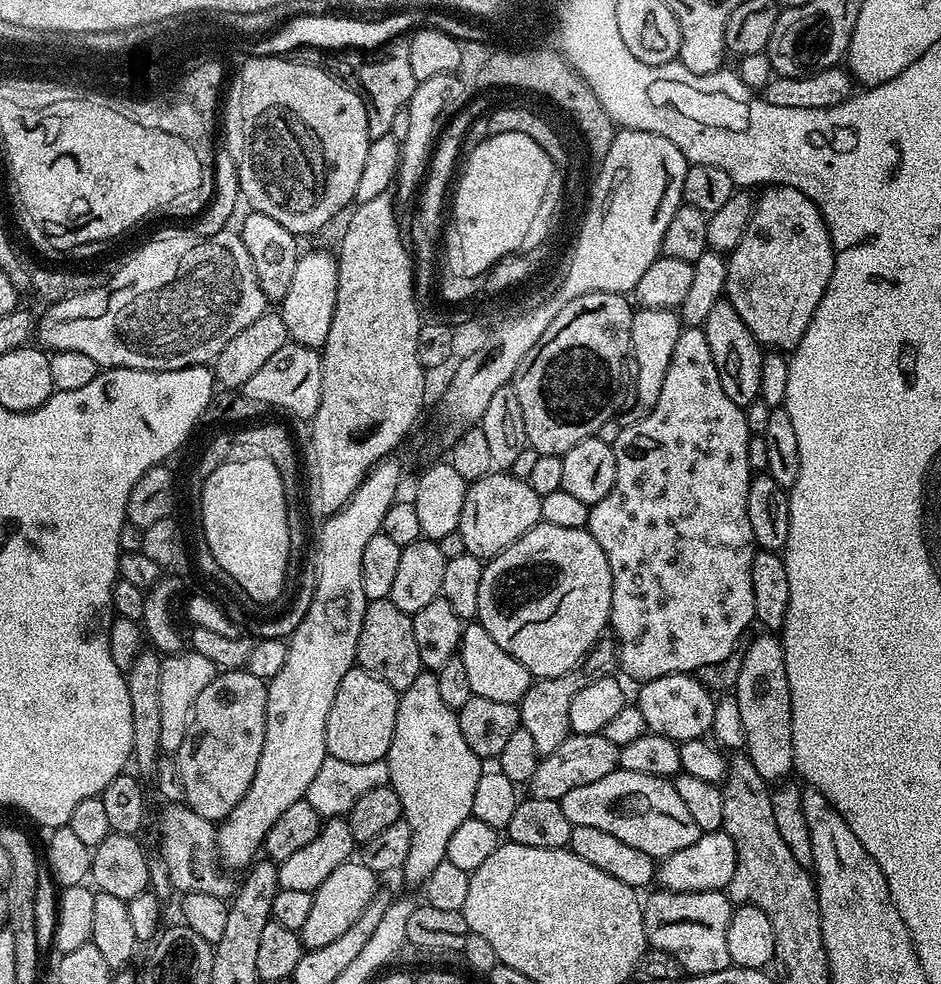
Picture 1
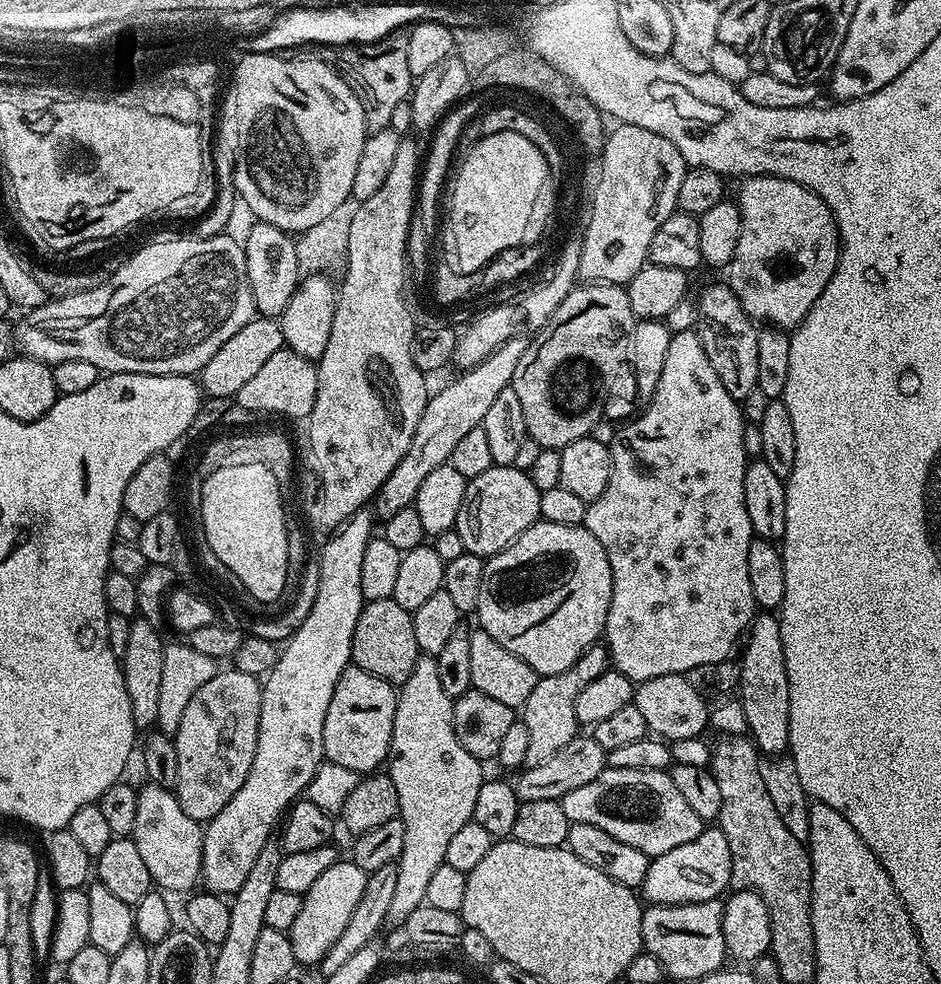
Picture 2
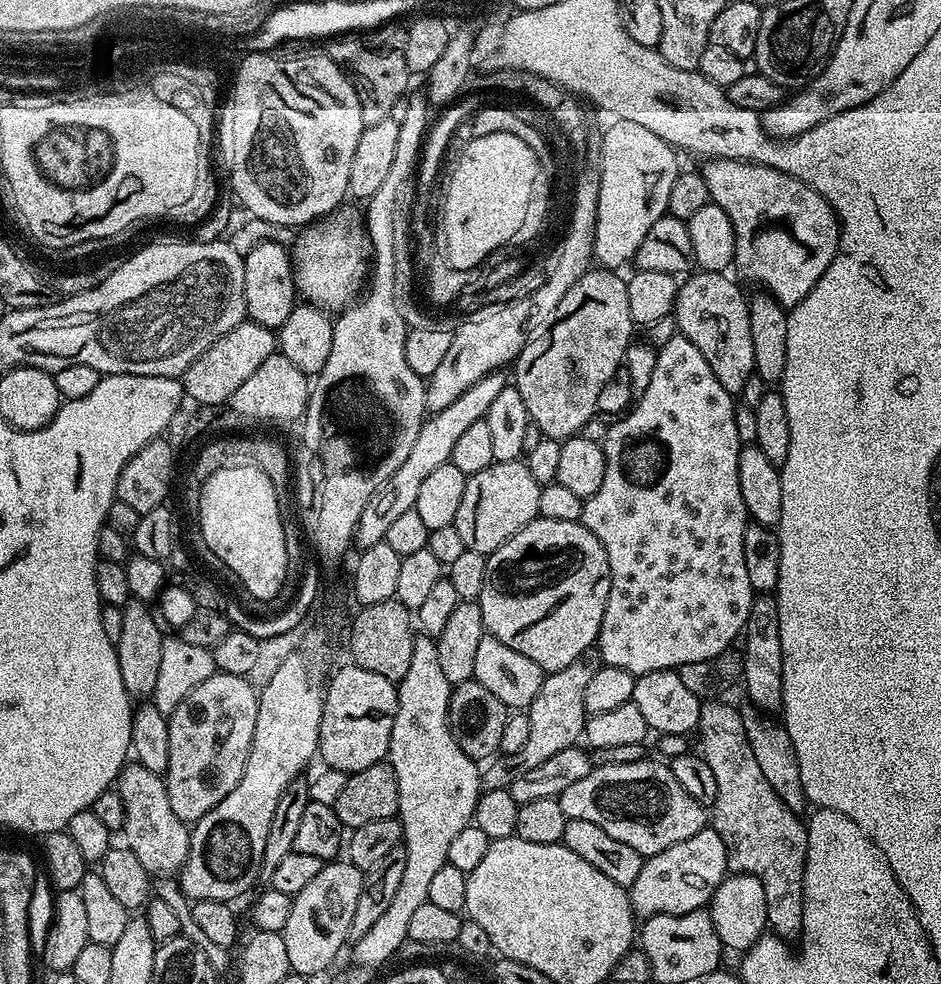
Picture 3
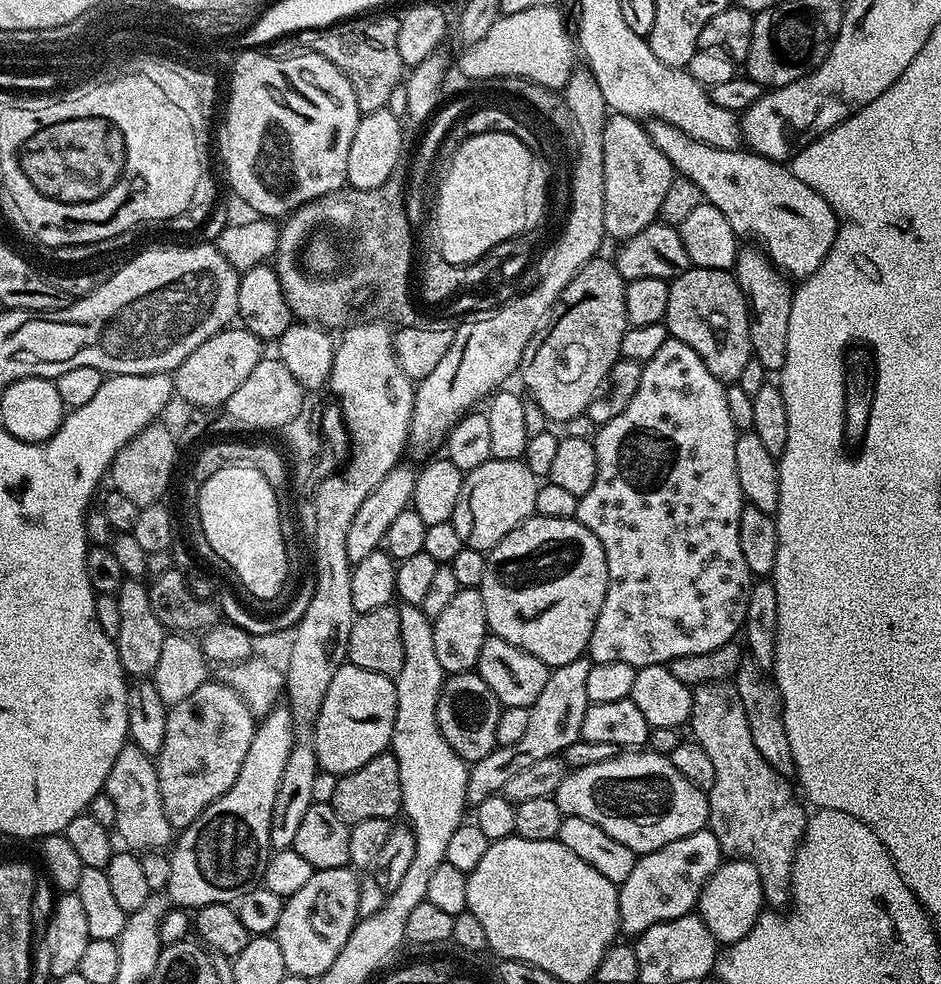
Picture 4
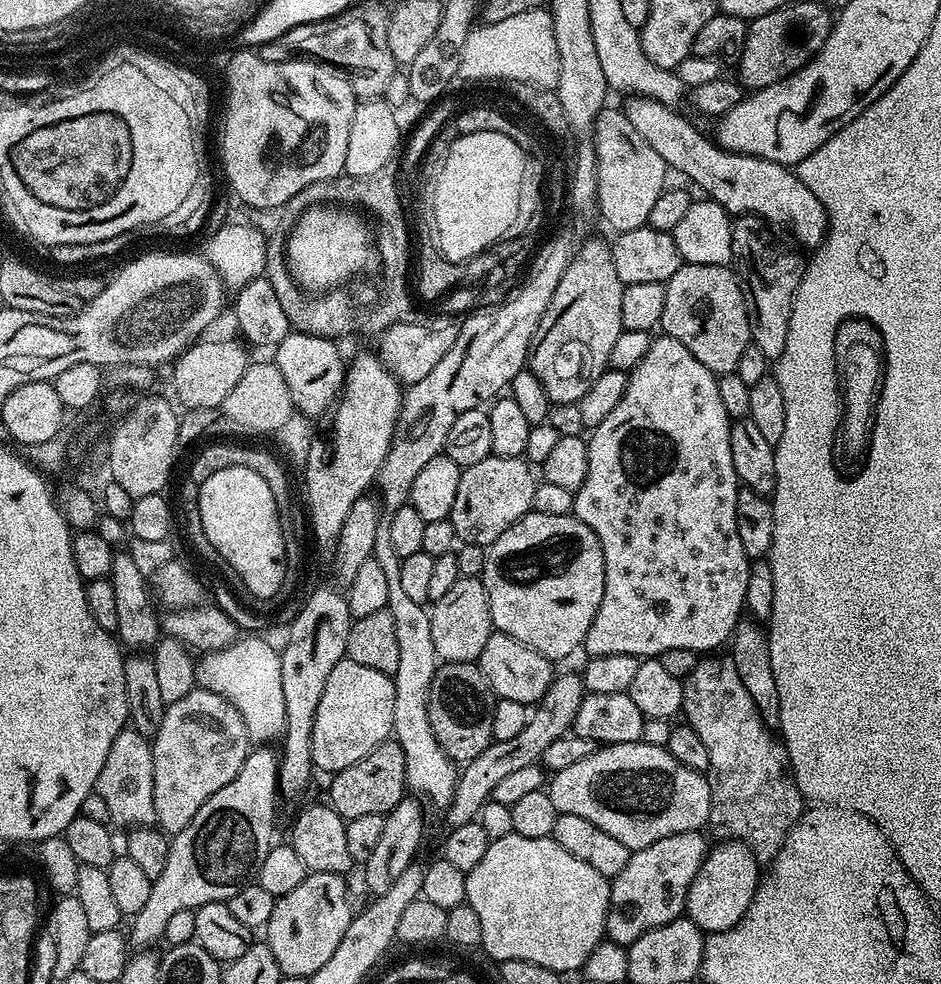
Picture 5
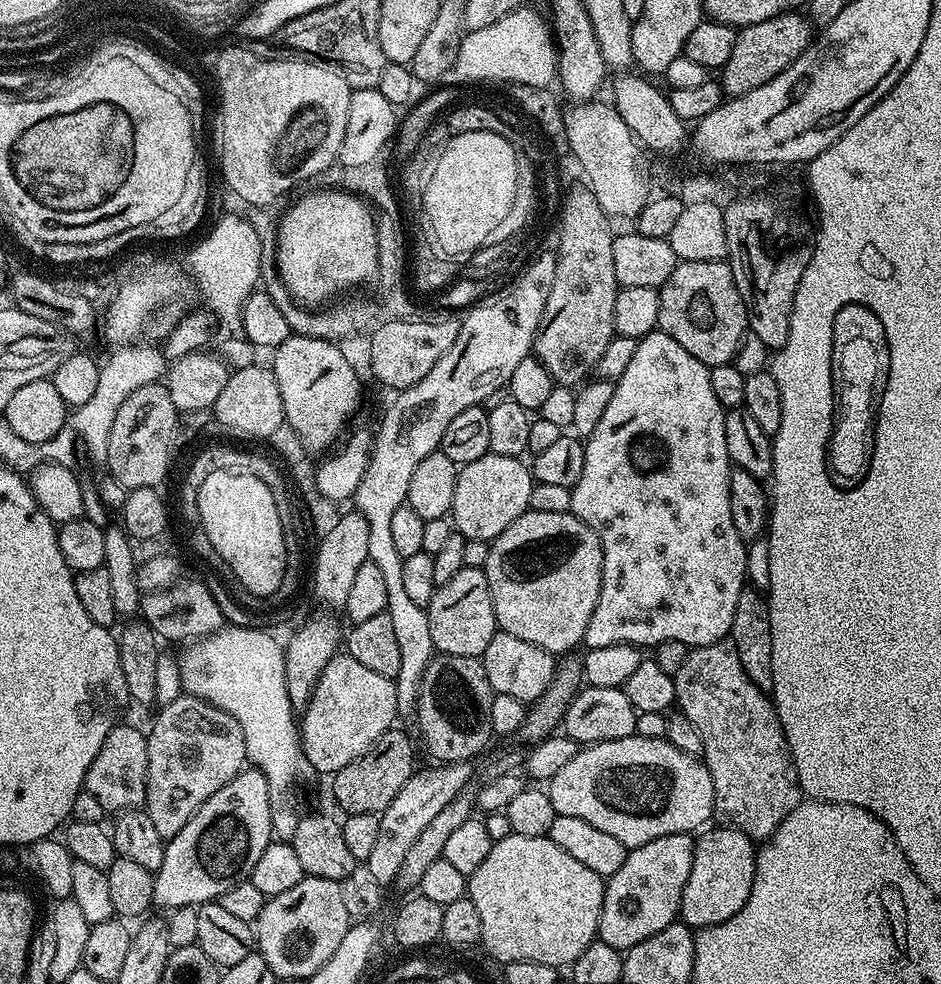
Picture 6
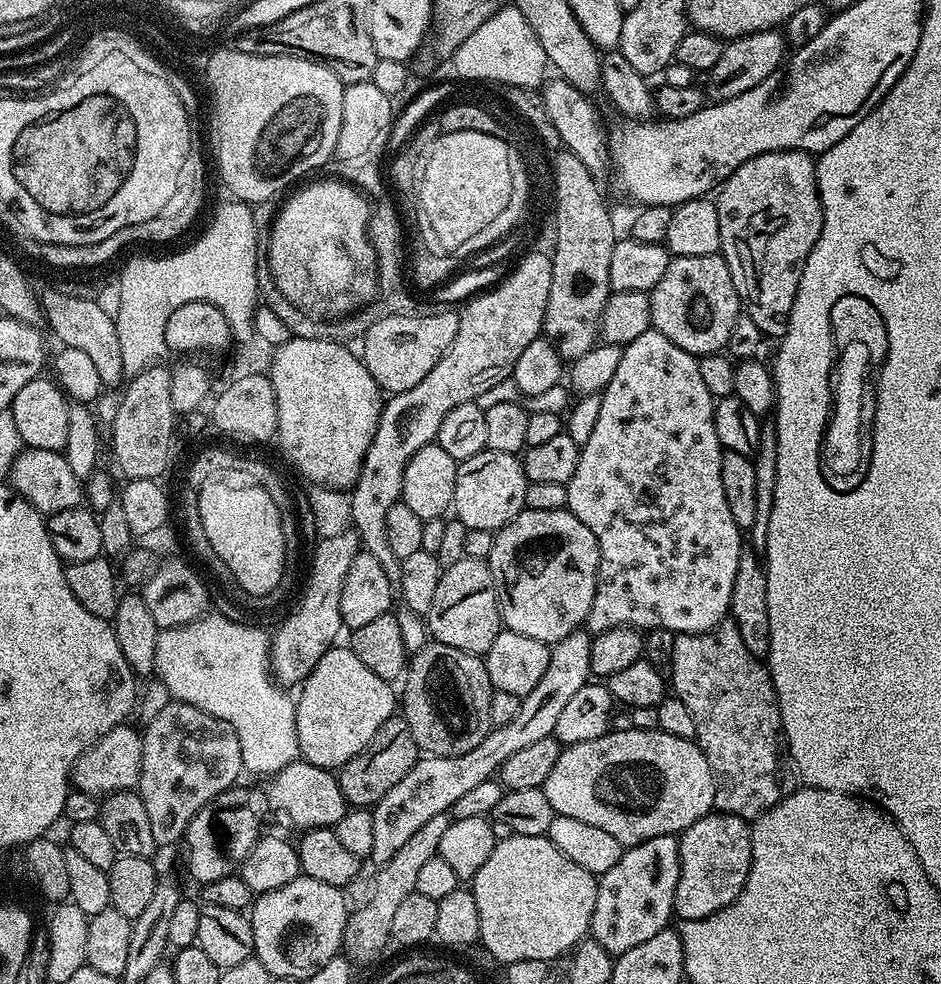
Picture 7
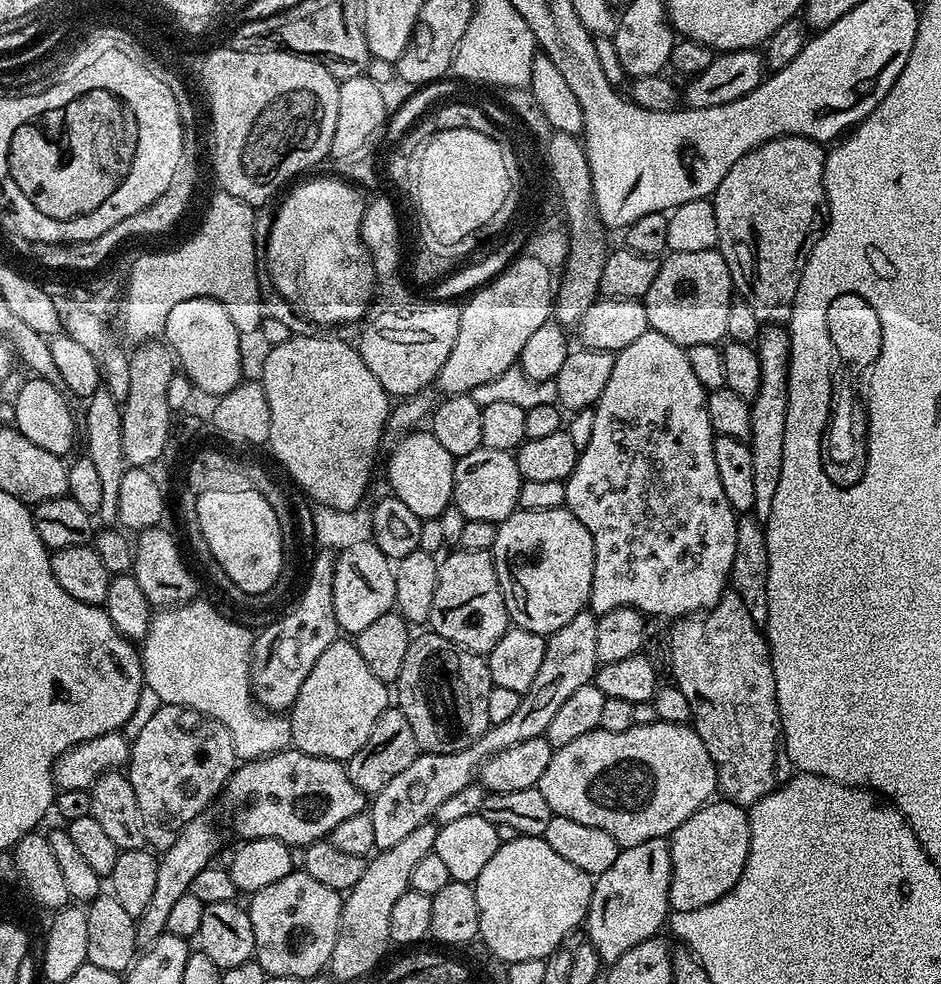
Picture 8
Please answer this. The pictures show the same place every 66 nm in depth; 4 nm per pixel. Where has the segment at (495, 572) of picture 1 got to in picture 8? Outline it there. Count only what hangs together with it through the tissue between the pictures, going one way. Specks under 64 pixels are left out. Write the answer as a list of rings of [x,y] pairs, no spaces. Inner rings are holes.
[[[567,507],[512,512],[497,527],[490,551],[508,618],[515,627],[547,638],[562,630],[574,614],[588,608],[594,578],[594,542],[590,530]]]

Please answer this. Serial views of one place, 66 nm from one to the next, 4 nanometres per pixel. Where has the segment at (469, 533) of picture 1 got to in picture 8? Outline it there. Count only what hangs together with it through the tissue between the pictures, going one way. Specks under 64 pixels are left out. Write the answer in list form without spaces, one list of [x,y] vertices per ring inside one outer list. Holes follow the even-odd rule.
[[[481,447],[474,454],[466,454],[456,460],[454,466],[454,490],[452,504],[462,510],[465,520],[490,522],[499,526],[520,503],[520,471],[516,457],[506,450],[490,450]]]

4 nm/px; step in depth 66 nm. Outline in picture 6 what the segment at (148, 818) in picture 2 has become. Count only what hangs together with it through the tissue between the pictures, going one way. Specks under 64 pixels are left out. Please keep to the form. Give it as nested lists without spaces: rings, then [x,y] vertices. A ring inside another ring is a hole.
[[[118,722],[106,734],[102,750],[94,758],[84,779],[84,788],[98,802],[102,802],[105,813],[119,814],[136,810],[143,805],[146,794],[146,774],[148,773],[148,737],[145,729],[135,728],[132,724]]]

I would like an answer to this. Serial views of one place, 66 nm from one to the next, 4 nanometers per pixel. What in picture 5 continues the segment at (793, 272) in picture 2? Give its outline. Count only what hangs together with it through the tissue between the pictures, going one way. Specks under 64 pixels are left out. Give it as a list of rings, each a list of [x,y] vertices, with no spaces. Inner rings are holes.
[[[643,98],[629,101],[628,105],[623,105],[622,111],[626,118],[630,118],[634,130],[650,142],[650,147],[665,160],[673,173],[681,172],[686,179],[693,180],[707,199],[721,204],[733,217],[759,216],[769,225],[777,224],[792,232],[793,238],[809,250],[824,243],[824,237],[828,235],[826,210],[822,202],[802,186],[791,167],[757,156],[727,152],[715,139],[708,137],[707,140],[686,117],[679,116],[673,105]]]

